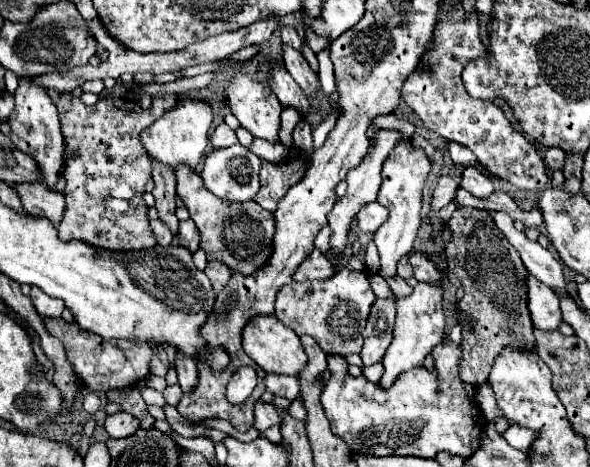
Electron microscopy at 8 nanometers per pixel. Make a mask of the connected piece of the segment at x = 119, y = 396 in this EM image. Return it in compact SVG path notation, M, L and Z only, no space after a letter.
M135 386L125 388L125 390L109 390L109 392L105 392L105 400L113 402L113 404L119 404L121 410L139 418L141 428L145 428L145 430L155 428L155 418L149 414L145 400L141 398L141 392Z

